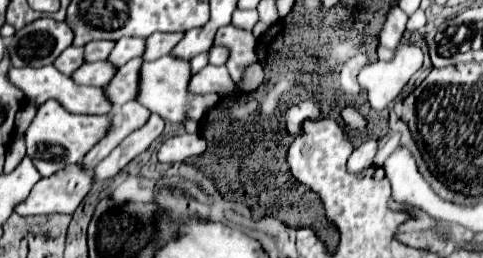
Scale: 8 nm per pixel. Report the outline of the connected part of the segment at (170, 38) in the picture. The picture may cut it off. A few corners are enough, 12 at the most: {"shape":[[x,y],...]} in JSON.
{"shape":[[153,33],[143,59],[169,55],[185,33]]}

